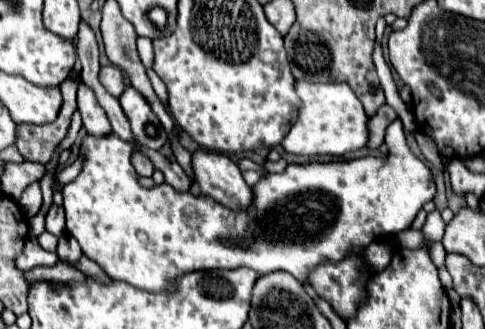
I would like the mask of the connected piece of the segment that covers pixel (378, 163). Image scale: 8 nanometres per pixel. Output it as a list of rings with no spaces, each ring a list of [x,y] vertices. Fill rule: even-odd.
[[[127,87],[119,97],[119,103],[129,117],[135,141],[121,141],[115,133],[105,137],[87,135],[79,147],[79,155],[83,157],[81,173],[75,181],[67,183],[61,193],[67,215],[67,233],[79,241],[83,253],[97,261],[111,279],[127,281],[137,289],[159,293],[171,289],[173,281],[189,271],[237,267],[249,267],[259,275],[287,271],[303,285],[309,285],[309,273],[317,265],[323,261],[331,261],[333,265],[341,263],[345,257],[363,253],[363,249],[373,241],[389,239],[409,229],[421,207],[435,197],[433,175],[429,167],[411,153],[401,119],[397,117],[386,130],[384,142],[388,147],[387,157],[369,155],[353,161],[287,165],[283,173],[269,173],[257,181],[249,209],[235,209],[233,215],[233,209],[213,201],[207,195],[197,197],[189,192],[178,192],[165,182],[152,189],[141,187],[139,175],[131,165],[131,155],[139,147],[159,151],[167,143],[167,135],[137,89]],[[147,129],[155,129],[155,137],[151,137]]]

